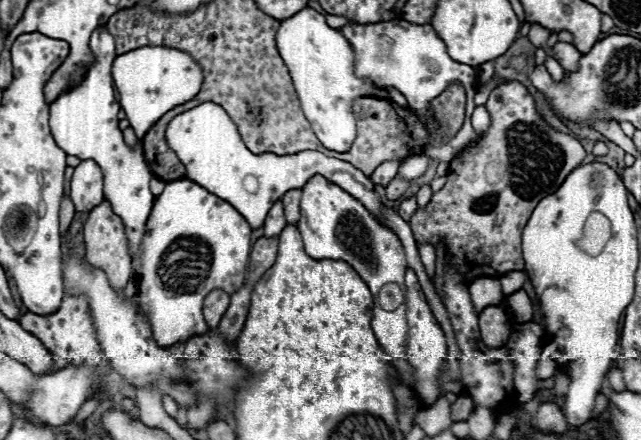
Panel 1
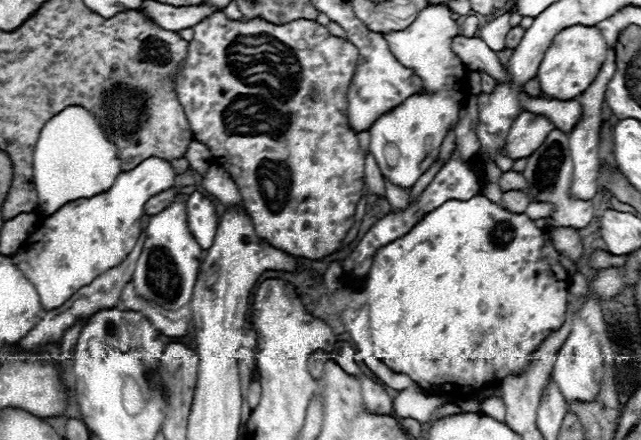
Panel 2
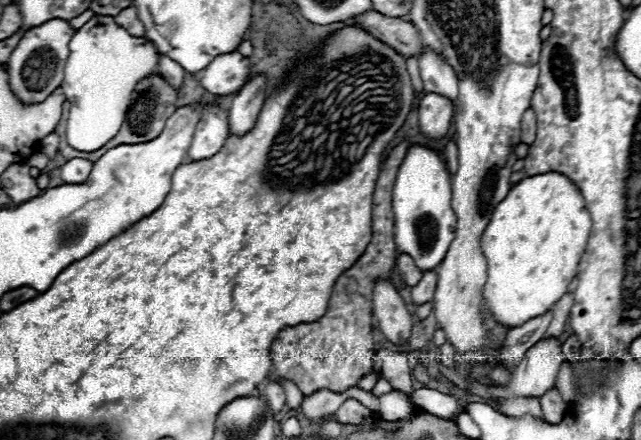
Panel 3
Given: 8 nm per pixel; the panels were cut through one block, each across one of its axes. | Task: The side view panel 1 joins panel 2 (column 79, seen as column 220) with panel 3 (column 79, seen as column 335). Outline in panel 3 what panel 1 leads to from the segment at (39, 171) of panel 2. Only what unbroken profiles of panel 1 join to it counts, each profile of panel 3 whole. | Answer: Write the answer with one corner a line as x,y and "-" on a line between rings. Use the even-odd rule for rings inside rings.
72,158
60,168
60,176
66,184
82,184
92,172
92,162
84,158

